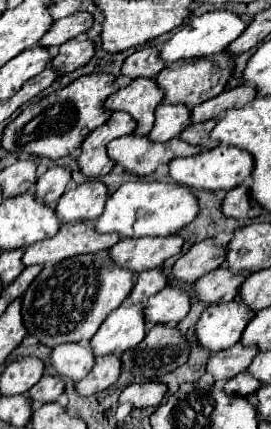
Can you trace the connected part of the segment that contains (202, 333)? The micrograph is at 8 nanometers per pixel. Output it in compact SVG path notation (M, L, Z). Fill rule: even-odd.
M241 299L209 305L197 323L197 339L211 353L229 349L241 339L243 329L253 317L255 313Z

